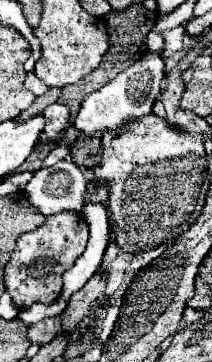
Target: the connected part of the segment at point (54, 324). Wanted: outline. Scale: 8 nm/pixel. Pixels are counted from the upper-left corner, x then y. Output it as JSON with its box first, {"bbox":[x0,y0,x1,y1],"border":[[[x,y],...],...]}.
{"bbox":[28,317,62,343],"border":[[[52,317],[52,319],[44,319],[40,323],[30,325],[28,327],[28,339],[32,343],[50,343],[60,331],[62,331],[60,317]]]}

